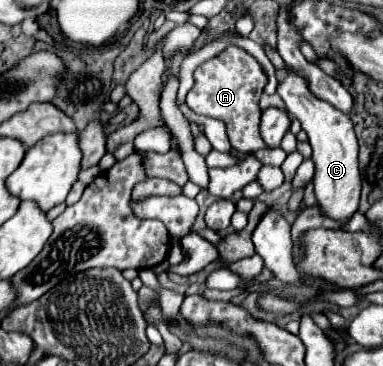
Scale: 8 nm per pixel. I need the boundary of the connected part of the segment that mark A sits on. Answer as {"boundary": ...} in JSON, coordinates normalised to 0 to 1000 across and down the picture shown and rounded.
{"boundary":[[[595,126],[564,158],[548,158],[512,186],[507,235],[491,251],[486,284],[512,311],[580,328],[590,339],[590,366],[601,377],[606,410],[653,421],[689,404],[684,377],[674,377],[674,328],[679,328],[674,279],[695,230],[700,230],[700,208],[679,180],[679,169],[642,137]]]}

